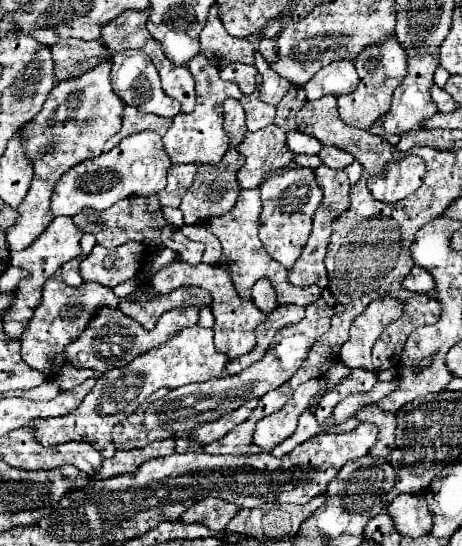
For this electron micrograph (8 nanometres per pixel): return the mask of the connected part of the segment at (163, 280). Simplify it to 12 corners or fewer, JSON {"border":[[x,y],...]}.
{"border":[[224,265],[162,267],[142,291],[202,287],[212,295],[214,345],[246,355],[266,313],[242,299]]}

